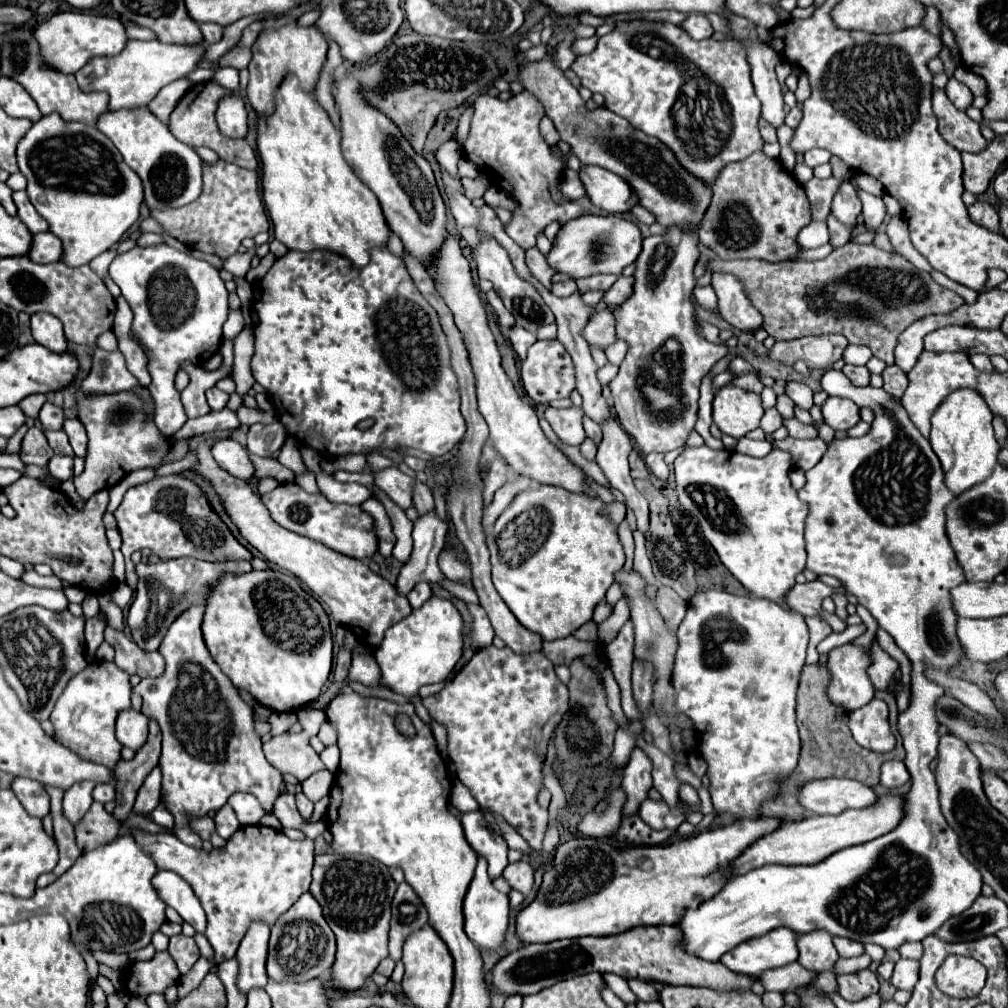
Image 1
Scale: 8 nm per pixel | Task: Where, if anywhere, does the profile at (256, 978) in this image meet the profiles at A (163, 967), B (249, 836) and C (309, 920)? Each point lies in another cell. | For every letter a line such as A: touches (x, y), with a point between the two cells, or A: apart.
A: apart
B: touches (247, 931)
C: touches (266, 956)

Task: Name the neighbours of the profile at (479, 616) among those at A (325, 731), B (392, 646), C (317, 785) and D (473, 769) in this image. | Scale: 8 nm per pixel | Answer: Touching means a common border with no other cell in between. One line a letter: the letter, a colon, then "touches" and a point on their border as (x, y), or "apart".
A: apart
B: touches (458, 660)
C: apart
D: touches (472, 656)

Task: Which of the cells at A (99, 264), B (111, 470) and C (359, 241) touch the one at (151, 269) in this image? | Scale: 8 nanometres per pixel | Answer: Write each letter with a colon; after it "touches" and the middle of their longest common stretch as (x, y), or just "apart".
A: touches (111, 263)
B: touches (159, 429)
C: apart

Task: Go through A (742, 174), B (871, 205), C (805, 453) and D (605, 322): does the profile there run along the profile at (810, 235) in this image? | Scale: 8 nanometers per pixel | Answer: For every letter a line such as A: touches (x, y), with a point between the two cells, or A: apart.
A: touches (800, 232)
B: apart
C: apart
D: apart

